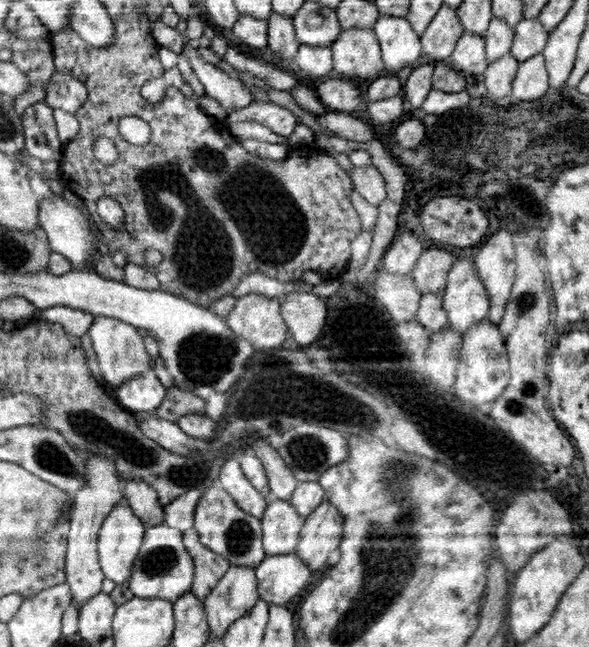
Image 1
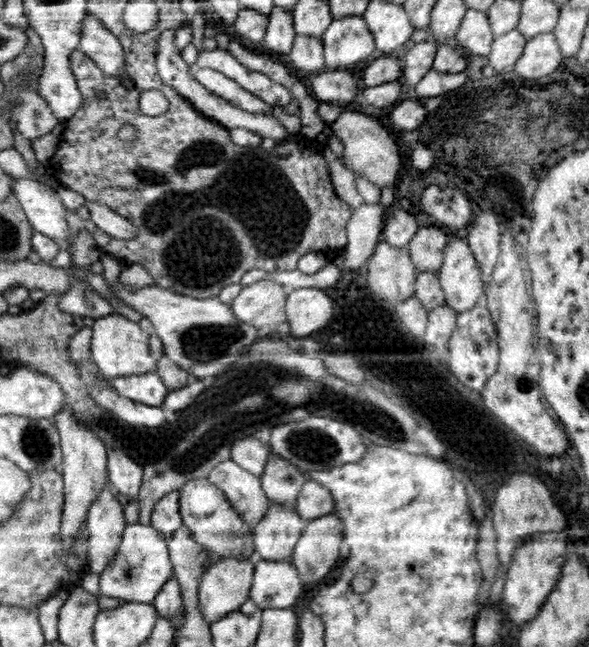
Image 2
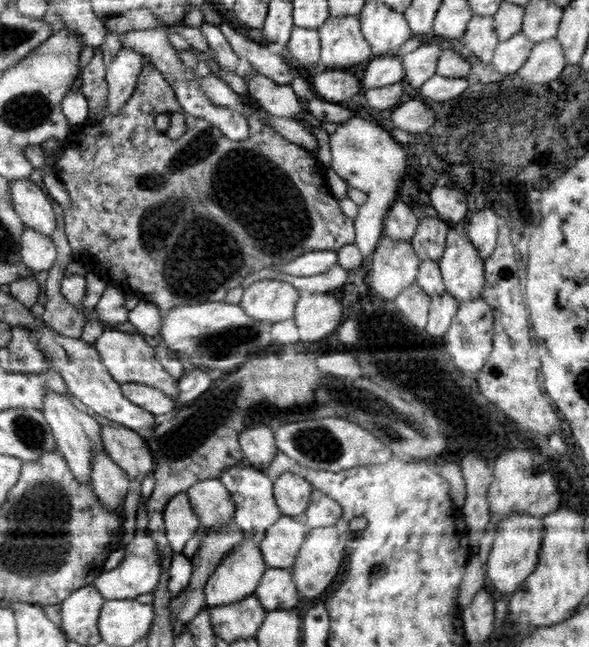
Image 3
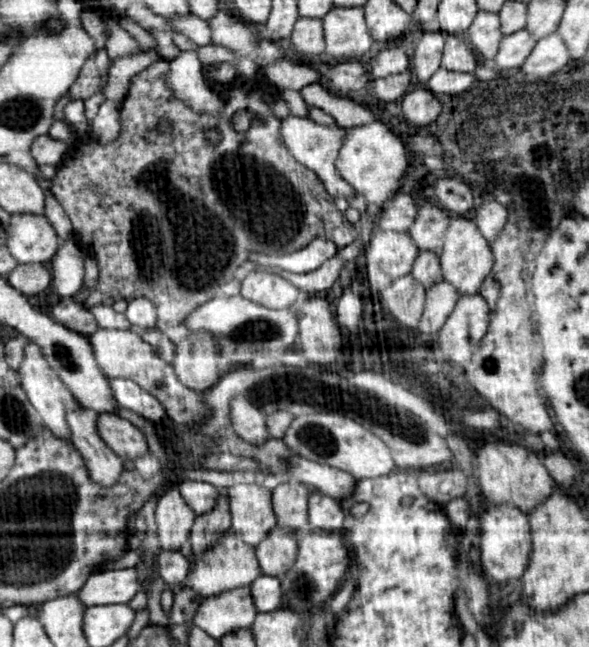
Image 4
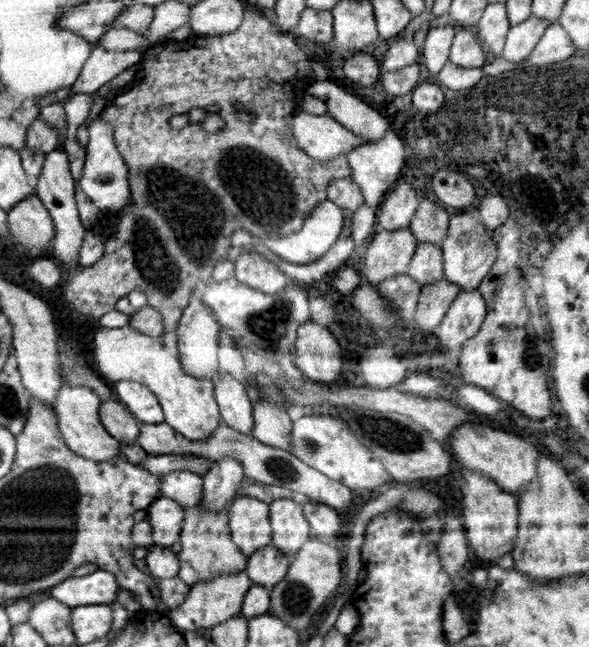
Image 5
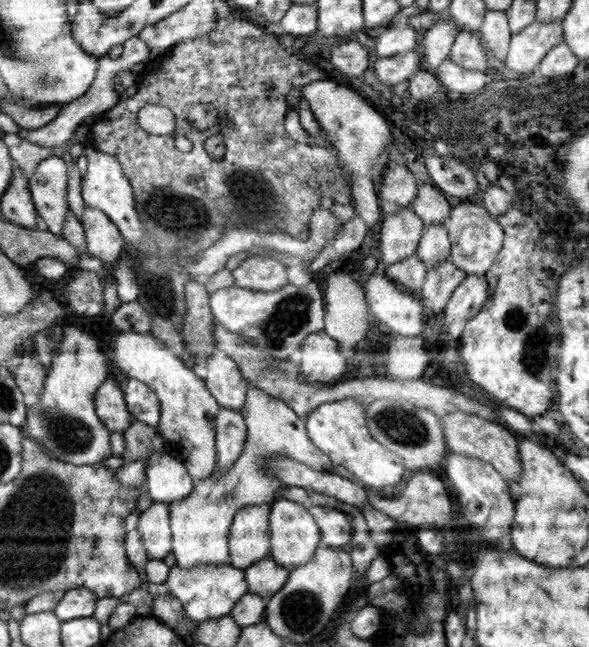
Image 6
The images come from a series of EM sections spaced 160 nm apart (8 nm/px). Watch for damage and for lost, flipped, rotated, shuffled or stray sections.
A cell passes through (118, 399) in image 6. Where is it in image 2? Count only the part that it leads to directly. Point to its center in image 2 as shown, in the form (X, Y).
(123, 476)

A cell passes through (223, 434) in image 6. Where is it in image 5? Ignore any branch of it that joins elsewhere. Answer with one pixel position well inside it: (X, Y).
(221, 484)

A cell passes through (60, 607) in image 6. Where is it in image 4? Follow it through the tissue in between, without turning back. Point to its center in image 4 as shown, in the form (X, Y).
(106, 587)

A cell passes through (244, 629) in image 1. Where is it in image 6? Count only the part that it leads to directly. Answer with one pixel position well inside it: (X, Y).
(208, 592)

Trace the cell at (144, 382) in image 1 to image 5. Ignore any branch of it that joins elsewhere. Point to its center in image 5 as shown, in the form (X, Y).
(138, 398)

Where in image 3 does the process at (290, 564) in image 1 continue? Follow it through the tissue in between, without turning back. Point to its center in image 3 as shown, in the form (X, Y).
(277, 590)

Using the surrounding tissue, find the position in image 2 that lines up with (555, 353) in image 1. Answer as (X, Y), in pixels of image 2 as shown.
(545, 344)

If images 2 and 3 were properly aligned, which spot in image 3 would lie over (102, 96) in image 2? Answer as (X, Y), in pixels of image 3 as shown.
(111, 97)

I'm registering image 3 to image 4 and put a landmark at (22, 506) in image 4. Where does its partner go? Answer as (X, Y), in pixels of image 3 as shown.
(27, 506)

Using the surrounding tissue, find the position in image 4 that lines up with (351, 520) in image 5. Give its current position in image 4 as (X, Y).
(358, 515)

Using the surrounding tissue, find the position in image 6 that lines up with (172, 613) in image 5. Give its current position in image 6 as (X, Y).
(170, 622)

